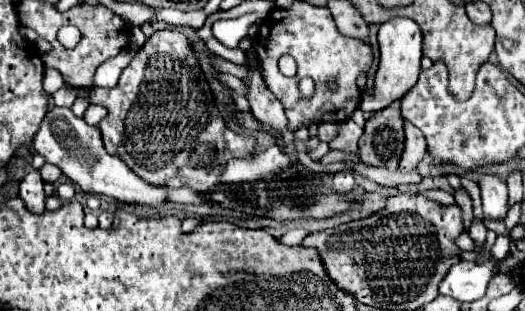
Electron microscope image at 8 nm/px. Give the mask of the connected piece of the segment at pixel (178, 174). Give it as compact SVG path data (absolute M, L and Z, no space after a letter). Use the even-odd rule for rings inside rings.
M155 30L151 38L143 44L143 48L133 56L129 66L121 72L115 88L91 90L91 104L99 104L109 110L105 120L99 124L105 150L113 156L119 156L139 178L155 186L187 186L197 192L217 190L227 162L235 158L251 158L257 146L257 140L253 136L237 134L225 124L221 112L217 110L217 102L209 92L207 80L199 68L199 60L193 52L191 40L179 30ZM183 76L185 80L189 80L187 92L179 88Z

